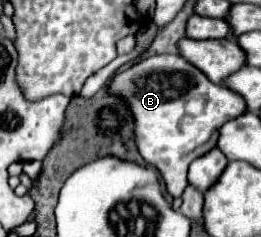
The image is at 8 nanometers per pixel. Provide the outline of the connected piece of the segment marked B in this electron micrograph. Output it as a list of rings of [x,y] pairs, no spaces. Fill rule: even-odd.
[[[150,55],[140,63],[118,73],[108,93],[120,97],[134,117],[136,147],[146,163],[160,171],[166,191],[172,197],[180,197],[184,185],[188,185],[188,165],[204,155],[210,147],[216,147],[220,125],[236,113],[244,113],[244,101],[230,89],[224,89],[184,61],[180,55]]]

